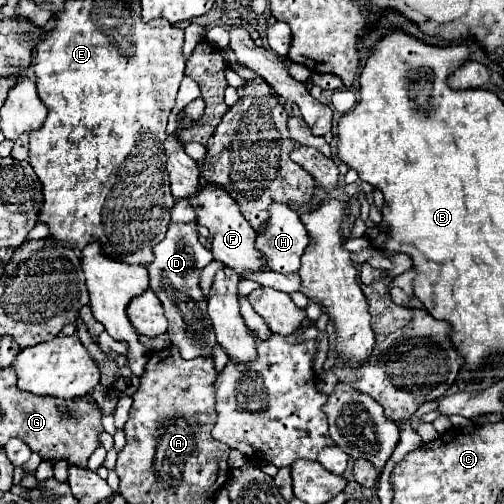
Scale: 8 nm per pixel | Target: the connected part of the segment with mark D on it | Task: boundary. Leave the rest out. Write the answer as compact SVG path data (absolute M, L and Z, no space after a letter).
M170 224L166 238L154 246L156 260L148 266L150 272L150 290L160 298L164 306L164 316L168 320L168 336L170 344L180 350L184 360L192 360L198 356L212 356L216 346L216 336L210 324L210 316L206 312L206 300L198 286L200 272L204 266L212 262L212 252L198 242L196 224Z

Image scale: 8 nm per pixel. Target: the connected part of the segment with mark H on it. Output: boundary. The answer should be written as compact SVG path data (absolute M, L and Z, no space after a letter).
M276 202L270 206L268 222L268 228L258 234L256 248L266 256L266 264L272 272L298 272L300 258L310 246L310 236L304 224L290 206Z

